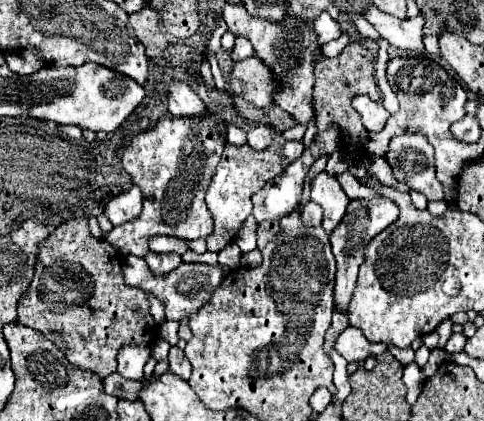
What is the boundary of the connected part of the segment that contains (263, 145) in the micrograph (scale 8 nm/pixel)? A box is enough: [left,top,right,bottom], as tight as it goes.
[248,126,272,150]

